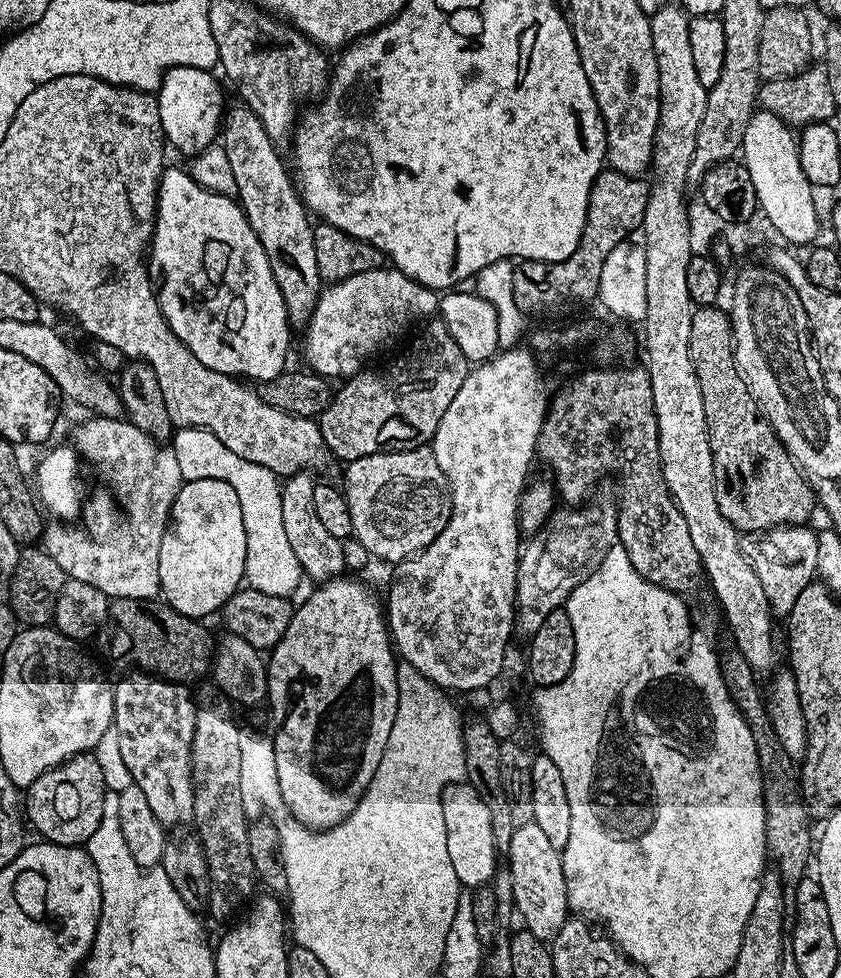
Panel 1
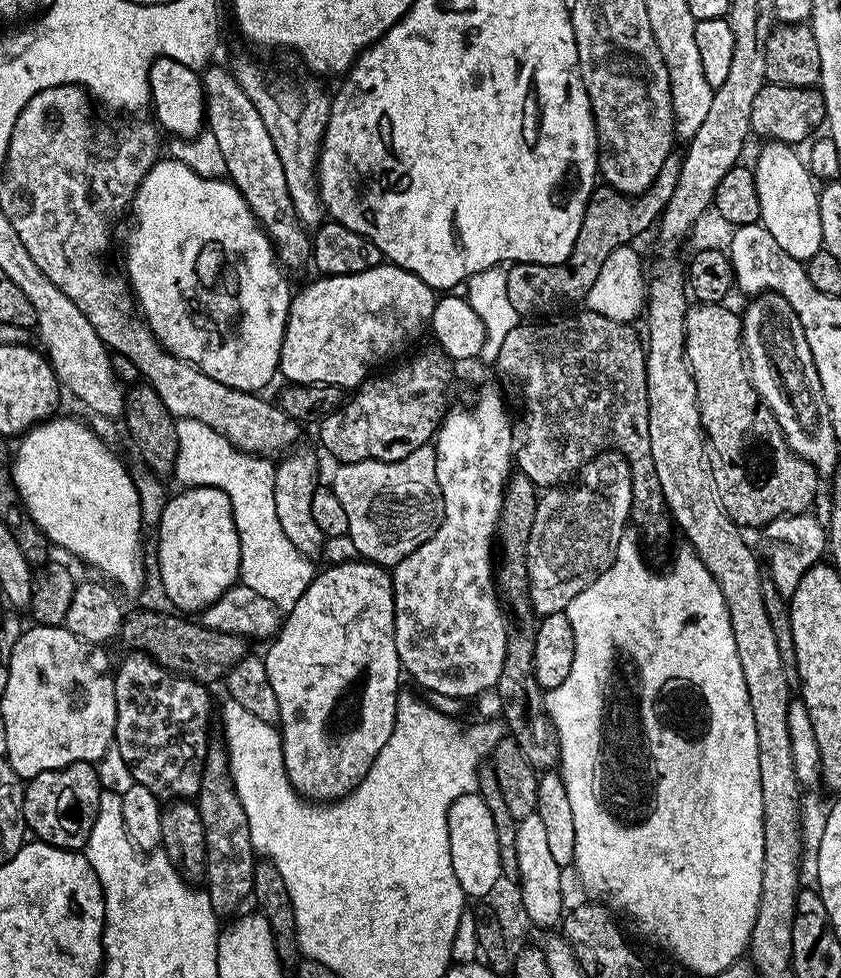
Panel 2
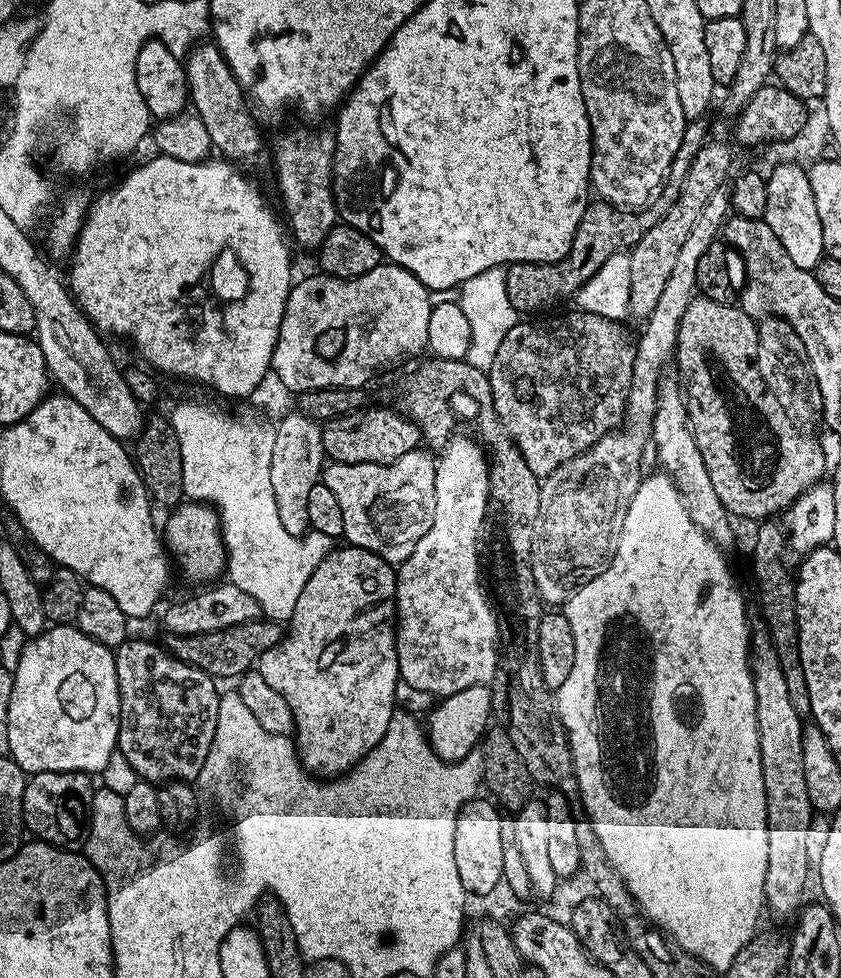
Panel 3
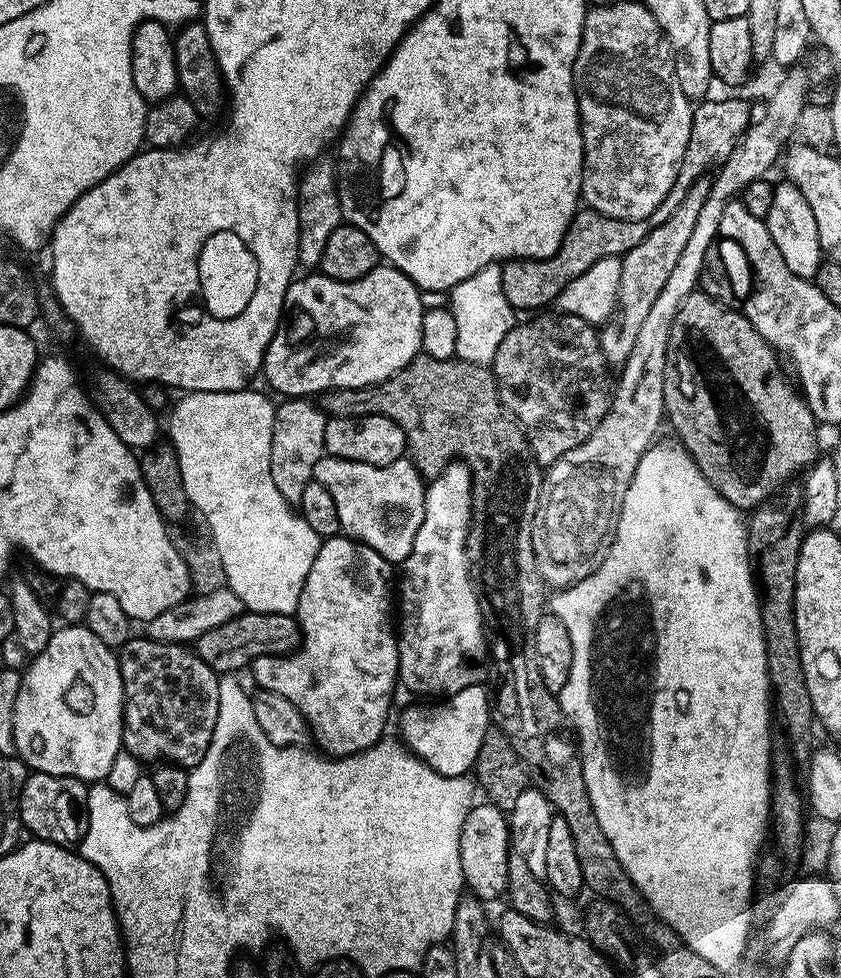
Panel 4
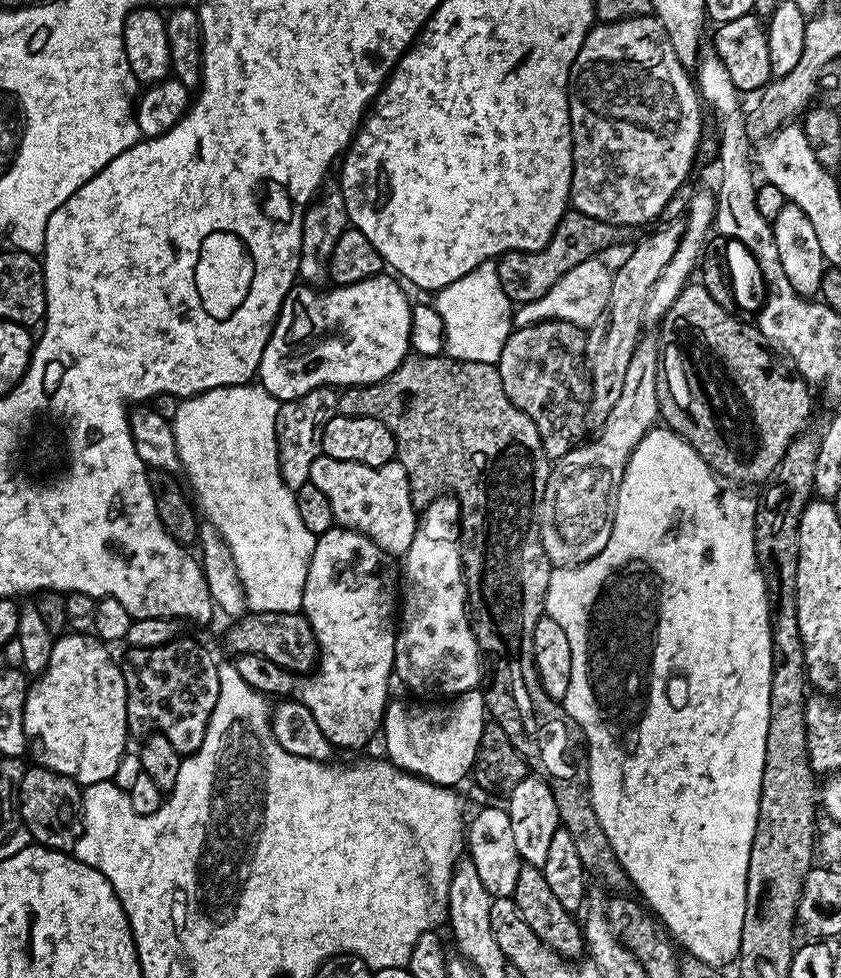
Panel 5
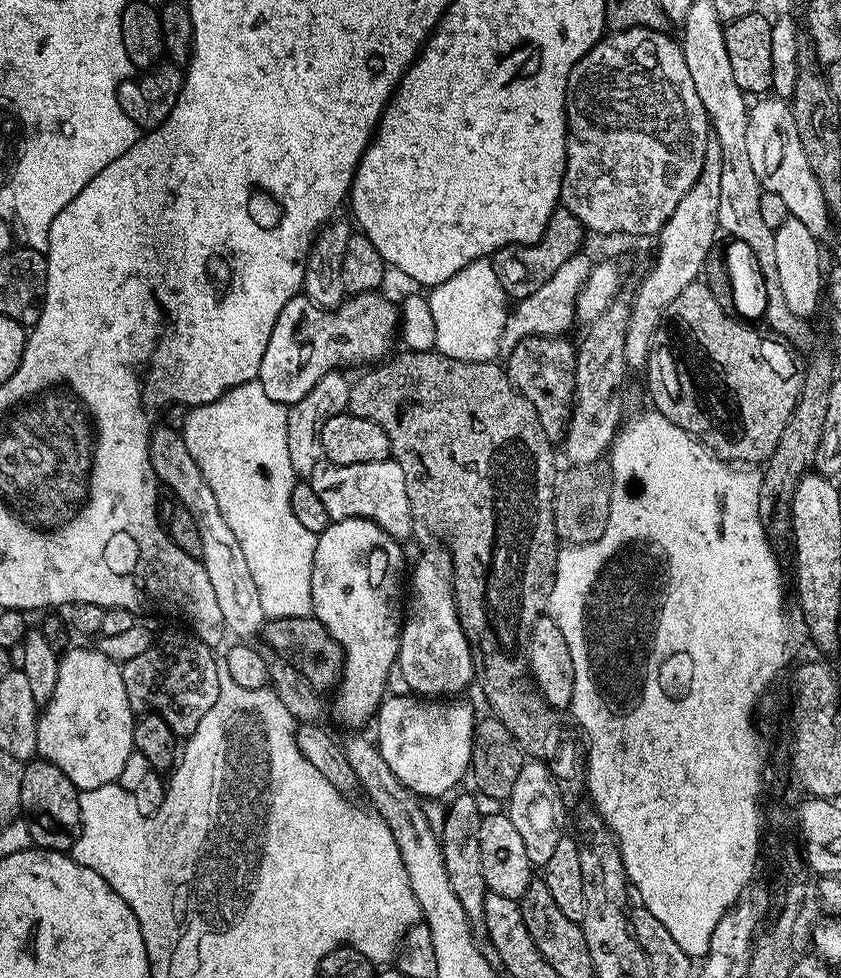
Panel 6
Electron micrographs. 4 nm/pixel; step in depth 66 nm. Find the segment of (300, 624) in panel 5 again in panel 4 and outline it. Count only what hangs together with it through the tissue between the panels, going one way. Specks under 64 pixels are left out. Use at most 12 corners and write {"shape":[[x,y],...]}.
{"shape":[[248,610],[194,641],[217,674],[299,648],[295,615]]}

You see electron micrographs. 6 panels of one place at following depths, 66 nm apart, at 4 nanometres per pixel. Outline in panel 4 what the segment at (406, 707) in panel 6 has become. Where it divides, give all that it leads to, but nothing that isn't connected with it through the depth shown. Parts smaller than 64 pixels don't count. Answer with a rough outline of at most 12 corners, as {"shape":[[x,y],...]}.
{"shape":[[474,683],[400,716],[399,737],[434,772],[474,767],[491,727]]}

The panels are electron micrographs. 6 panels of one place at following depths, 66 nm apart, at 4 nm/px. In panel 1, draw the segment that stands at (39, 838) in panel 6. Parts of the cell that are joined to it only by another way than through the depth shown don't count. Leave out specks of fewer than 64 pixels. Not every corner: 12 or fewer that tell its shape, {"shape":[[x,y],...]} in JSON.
{"shape":[[72,756],[26,790],[49,844],[87,845],[102,822],[102,768]]}

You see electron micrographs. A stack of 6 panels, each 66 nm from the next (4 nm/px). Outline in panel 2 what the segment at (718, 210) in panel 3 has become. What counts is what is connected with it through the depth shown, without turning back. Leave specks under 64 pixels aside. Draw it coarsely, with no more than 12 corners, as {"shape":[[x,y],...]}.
{"shape":[[611,450],[536,501],[528,589],[567,610],[614,562],[631,466]]}

